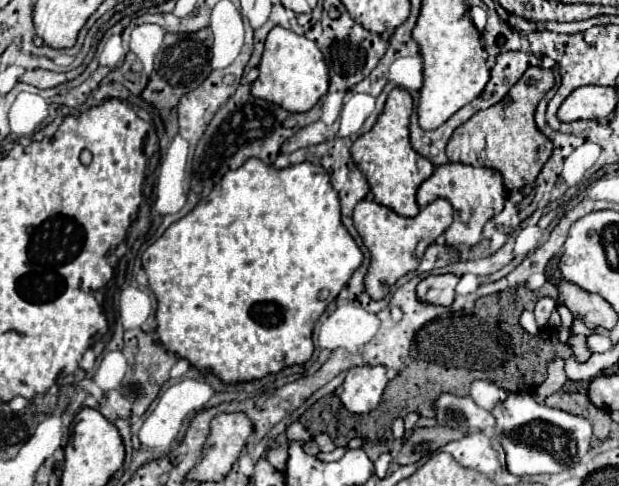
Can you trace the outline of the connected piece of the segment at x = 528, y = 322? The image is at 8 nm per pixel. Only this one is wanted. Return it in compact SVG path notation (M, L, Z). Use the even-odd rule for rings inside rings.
M524 311L522 317L520 317L520 323L522 323L522 327L524 327L530 335L536 335L536 333L540 331L538 325L536 325L536 319L534 319L534 315L532 315L532 311Z

